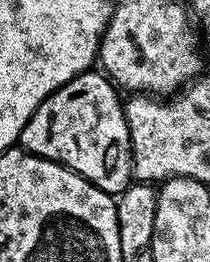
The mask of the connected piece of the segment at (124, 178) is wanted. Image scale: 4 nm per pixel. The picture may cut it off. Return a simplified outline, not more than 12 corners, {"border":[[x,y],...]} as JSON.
{"border":[[88,71],[53,91],[18,144],[101,191],[133,181],[120,90]]}

